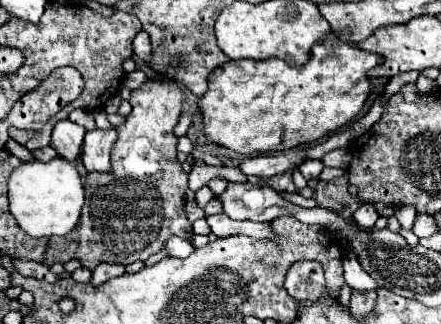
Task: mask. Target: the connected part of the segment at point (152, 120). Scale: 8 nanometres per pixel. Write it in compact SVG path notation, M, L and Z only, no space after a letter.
M168 77L148 79L140 89L132 91L132 113L126 117L122 125L116 127L118 141L112 147L110 175L88 173L84 183L86 203L80 213L78 229L72 237L64 237L64 243L54 243L54 239L48 239L48 249L42 261L44 265L50 267L52 263L66 263L70 259L78 259L86 269L94 269L100 263L130 265L134 261L146 261L152 253L158 253L164 247L164 243L174 235L188 239L190 223L184 213L184 191L188 189L188 175L184 173L176 157L176 137L172 135L184 99L186 93Z

